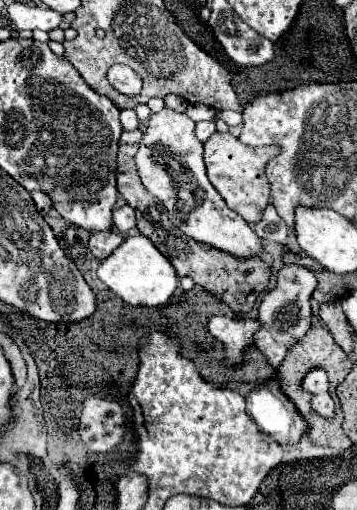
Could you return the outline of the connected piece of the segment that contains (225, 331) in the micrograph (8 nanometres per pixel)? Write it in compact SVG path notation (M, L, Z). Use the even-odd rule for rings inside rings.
M212 316L208 322L208 328L212 332L212 336L216 336L218 340L224 342L226 350L228 350L228 366L234 366L242 360L242 352L248 344L252 344L252 336L258 330L258 322L256 320L234 320L228 316Z

